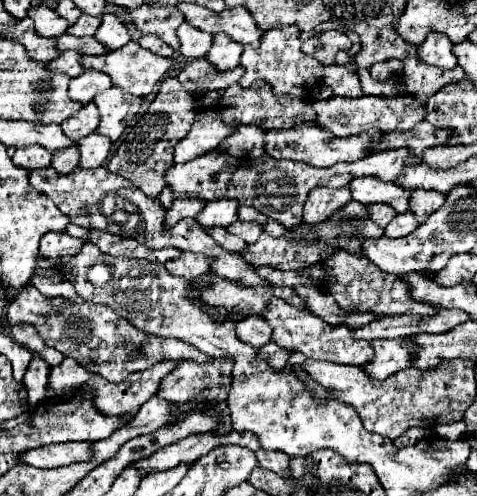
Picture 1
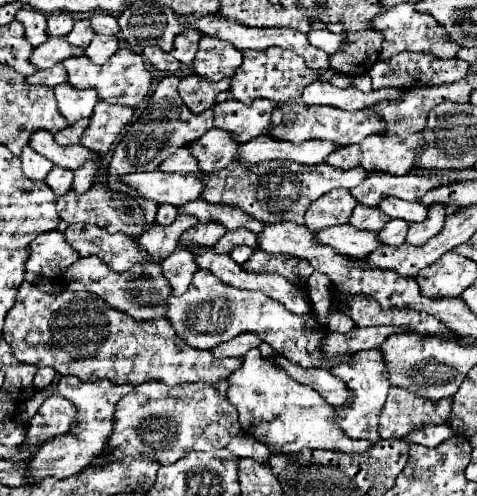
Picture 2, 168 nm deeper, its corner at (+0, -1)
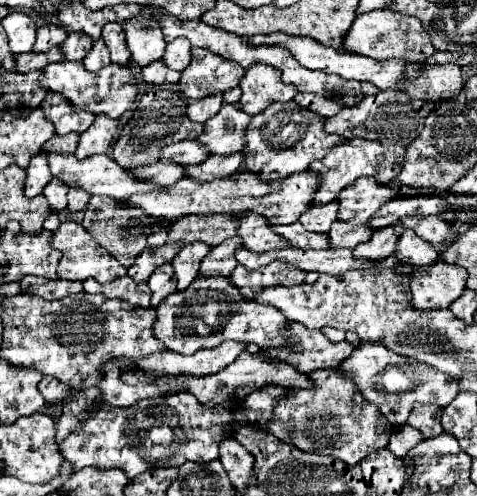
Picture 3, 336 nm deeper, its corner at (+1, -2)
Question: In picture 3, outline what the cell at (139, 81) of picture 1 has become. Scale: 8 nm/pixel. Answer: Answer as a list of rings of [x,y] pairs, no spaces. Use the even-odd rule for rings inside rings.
[[[54,62],[46,66],[42,78],[42,86],[46,86],[52,92],[60,92],[66,96],[74,106],[86,108],[94,114],[106,114],[110,118],[120,118],[124,116],[138,100],[138,82],[130,66],[118,66],[118,64],[108,64],[106,68],[98,72],[90,72],[84,68],[82,62]]]

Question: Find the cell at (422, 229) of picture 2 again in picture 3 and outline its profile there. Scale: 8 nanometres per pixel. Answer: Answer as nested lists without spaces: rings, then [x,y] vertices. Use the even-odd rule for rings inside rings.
[[[404,230],[404,234],[398,240],[398,250],[394,254],[402,262],[414,264],[418,268],[434,264],[434,260],[438,260],[438,252],[434,250],[434,246],[430,246],[430,242],[418,238],[418,234],[414,234],[414,230]]]

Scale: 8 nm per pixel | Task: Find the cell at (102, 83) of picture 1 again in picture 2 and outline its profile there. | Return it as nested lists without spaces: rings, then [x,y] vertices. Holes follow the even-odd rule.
[[[57,85],[55,89],[59,113],[67,119],[67,125],[73,125],[75,121],[83,117],[91,117],[93,107],[97,103],[95,89],[75,89],[71,85]]]

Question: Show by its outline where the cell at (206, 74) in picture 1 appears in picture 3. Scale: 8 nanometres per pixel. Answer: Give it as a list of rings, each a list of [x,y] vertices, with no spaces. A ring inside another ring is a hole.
[[[212,94],[202,100],[190,100],[188,102],[188,118],[192,122],[206,122],[212,118],[222,106],[222,94]]]

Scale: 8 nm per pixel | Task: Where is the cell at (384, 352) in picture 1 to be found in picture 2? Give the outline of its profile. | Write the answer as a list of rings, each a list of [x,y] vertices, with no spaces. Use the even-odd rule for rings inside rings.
[[[379,349],[371,351],[359,351],[351,355],[351,361],[345,361],[343,365],[335,365],[335,369],[329,369],[335,377],[345,381],[347,389],[351,391],[351,397],[347,405],[335,407],[337,413],[337,425],[347,433],[351,439],[367,439],[371,443],[377,443],[379,437],[379,413],[387,401],[389,393],[389,381],[387,381],[387,367],[383,361],[383,355]]]

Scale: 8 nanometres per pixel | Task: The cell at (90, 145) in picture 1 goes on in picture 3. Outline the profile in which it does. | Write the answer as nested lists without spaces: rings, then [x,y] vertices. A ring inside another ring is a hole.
[[[72,186],[68,192],[68,210],[82,210],[90,200],[90,194],[86,194],[86,190],[80,190],[78,186]]]

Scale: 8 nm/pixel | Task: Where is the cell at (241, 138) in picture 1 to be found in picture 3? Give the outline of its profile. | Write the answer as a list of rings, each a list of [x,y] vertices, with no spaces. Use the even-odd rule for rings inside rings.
[[[182,140],[178,144],[170,144],[170,146],[166,146],[166,150],[162,150],[162,160],[178,162],[182,166],[198,166],[206,158],[210,158],[210,152],[198,140]]]

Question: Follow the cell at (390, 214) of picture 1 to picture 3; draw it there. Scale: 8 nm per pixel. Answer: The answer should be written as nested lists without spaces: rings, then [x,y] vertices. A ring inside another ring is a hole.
[[[338,220],[338,222],[334,222],[334,226],[330,228],[328,236],[330,236],[332,248],[354,248],[356,244],[370,240],[372,232],[374,232],[374,230],[372,230],[370,226],[356,226],[356,224],[352,224],[352,222]]]

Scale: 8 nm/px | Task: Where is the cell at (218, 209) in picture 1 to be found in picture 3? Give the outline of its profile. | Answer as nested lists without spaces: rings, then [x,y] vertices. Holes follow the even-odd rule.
[[[194,242],[194,244],[182,246],[182,250],[174,256],[172,266],[174,266],[176,278],[178,278],[178,290],[186,290],[190,286],[190,282],[198,276],[200,262],[208,250],[210,250],[210,246],[206,242]]]

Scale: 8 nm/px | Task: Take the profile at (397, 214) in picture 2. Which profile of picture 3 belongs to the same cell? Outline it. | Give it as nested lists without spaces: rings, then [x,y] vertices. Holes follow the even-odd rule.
[[[406,216],[400,218],[400,222],[404,228],[414,230],[420,238],[430,242],[438,252],[444,246],[452,244],[452,238],[448,234],[448,222],[440,216]]]

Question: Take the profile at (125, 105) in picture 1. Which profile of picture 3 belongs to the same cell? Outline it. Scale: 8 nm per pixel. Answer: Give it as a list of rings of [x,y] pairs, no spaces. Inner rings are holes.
[[[98,114],[92,126],[80,134],[80,142],[76,148],[76,158],[88,158],[94,154],[106,154],[112,146],[114,136],[120,130],[118,118],[108,118],[106,114]]]

